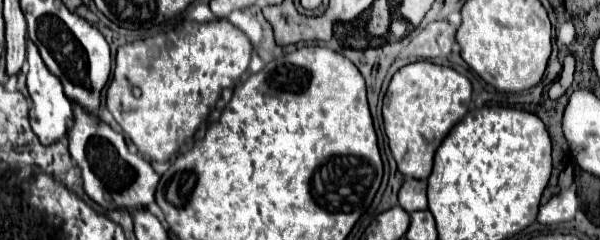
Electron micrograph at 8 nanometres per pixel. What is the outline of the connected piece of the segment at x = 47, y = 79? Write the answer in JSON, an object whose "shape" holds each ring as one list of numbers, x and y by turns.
{"shape":[[35,43,27,45,27,63,29,63,29,71,27,71,27,91,31,97,31,107,29,107,29,123,33,133,39,137,39,141,43,145,53,145,61,139,65,139,71,123,73,123,73,111,71,111,71,103,69,99,65,99,63,87,59,83,57,77,51,75,51,71,45,67]]}

